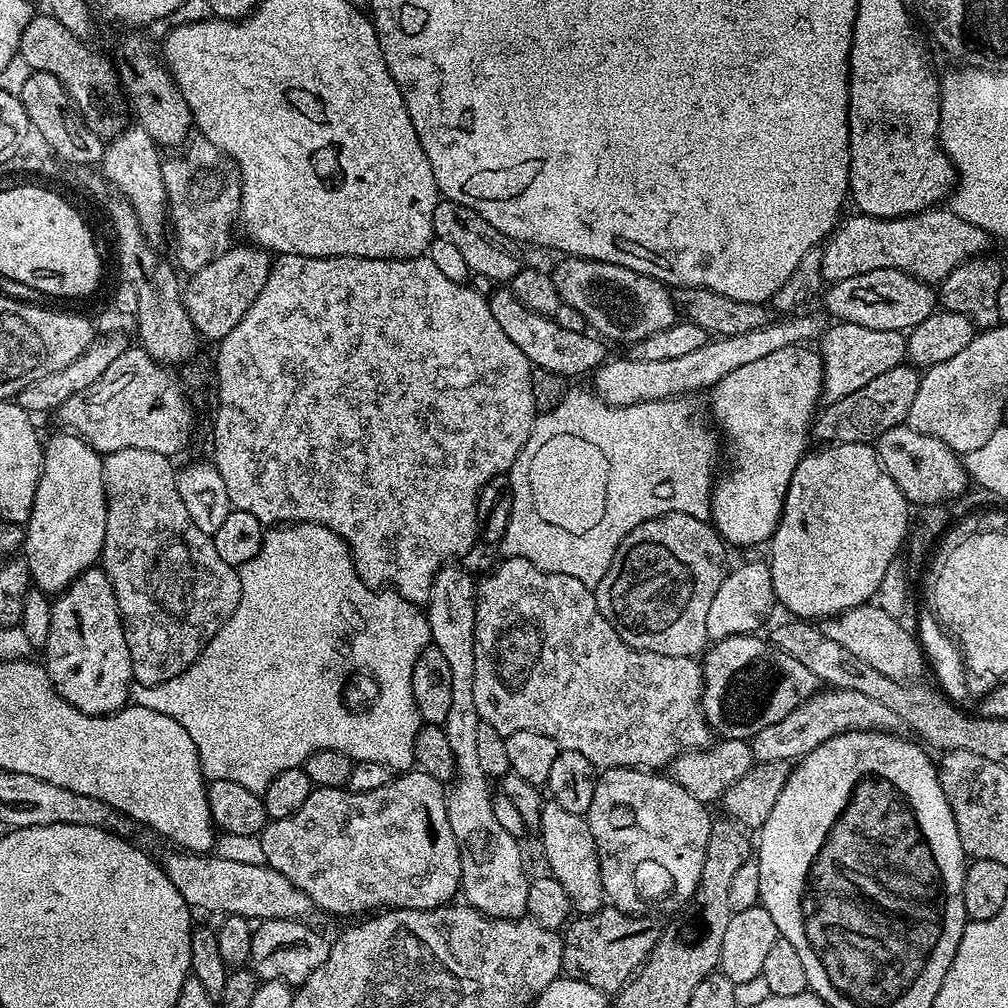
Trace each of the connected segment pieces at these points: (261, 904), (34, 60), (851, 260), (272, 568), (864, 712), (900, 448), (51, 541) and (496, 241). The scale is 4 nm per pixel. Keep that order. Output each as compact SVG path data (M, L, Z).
M172 850L162 860L164 873L174 882L178 894L187 902L189 908L204 912L220 912L224 916L245 916L250 922L262 920L303 920L311 921L318 909L294 882L282 878L278 870L262 866L245 866L218 858L215 854L197 854L183 850Z
M36 14L26 30L22 30L18 55L26 58L33 72L54 74L54 78L58 78L58 82L62 82L62 86L68 91L72 105L84 119L84 125L107 142L122 131L124 112L126 116L126 97L113 61L109 57L107 60L102 53L95 52L90 45L91 43L70 34L70 30L66 30L66 26L62 26L62 22L58 22L53 16Z
M933 206L912 216L895 216L889 220L855 215L848 221L845 219L823 245L820 274L825 281L854 278L854 274L866 274L866 270L893 268L936 286L965 260L989 251L989 233L958 218L958 214L944 206Z
M281 524L265 531L262 550L250 558L239 568L240 601L230 614L230 618L210 638L210 642L202 650L202 654L185 672L157 684L133 683L130 689L132 704L142 706L146 710L158 710L158 714L166 714L166 718L174 718L186 734L190 734L194 746L198 750L200 770L209 781L229 780L238 782L238 786L246 786L246 790L263 793L264 788L282 770L299 768L312 752L318 750L338 750L349 756L352 761L382 762L393 770L408 770L415 765L414 738L421 726L419 712L415 706L414 694L411 693L411 674L414 664L418 662L431 641L428 617L417 605L391 590L377 590L362 582L356 573L350 550L334 530L321 524Z
M834 688L817 691L806 702L802 702L782 722L774 722L774 726L766 726L766 730L758 730L751 738L753 761L765 764L766 762L799 761L801 756L810 754L822 742L834 738L843 732L853 730L879 730L895 733L901 727L898 714L882 702L874 702L874 698L862 694L858 690L849 688Z
M907 423L886 430L886 434L882 434L879 440L875 441L874 447L886 474L894 478L898 490L902 490L909 505L944 504L955 496L962 495L968 484L970 485L965 461L953 448L946 446L946 442L938 438L909 428Z
M75 434L56 436L43 445L44 462L40 469L38 490L34 494L32 513L24 528L22 557L29 566L31 583L45 594L59 594L86 569L100 560L106 538L106 494L102 482L104 456L94 451L82 437Z
M441 199L435 206L432 230L439 241L442 239L452 244L463 262L484 278L506 284L524 267L524 261L522 261L524 250L519 241L502 234L500 230L495 230L494 226L486 222L477 211L460 203Z

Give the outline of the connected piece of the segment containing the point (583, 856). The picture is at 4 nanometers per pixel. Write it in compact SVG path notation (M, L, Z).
M548 802L540 812L538 835L540 844L544 847L544 860L548 863L547 871L561 884L569 896L571 907L580 914L597 912L605 907L606 897L602 886L600 859L587 819L578 814L570 814L570 810Z

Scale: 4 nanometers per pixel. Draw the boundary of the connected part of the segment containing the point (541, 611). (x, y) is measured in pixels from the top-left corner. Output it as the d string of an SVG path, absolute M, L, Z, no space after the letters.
M509 556L501 561L501 564L476 586L474 706L478 706L478 714L483 723L494 726L494 730L498 730L504 737L518 730L534 730L538 734L546 734L546 738L554 738L554 742L559 744L561 749L574 750L590 758L590 762L600 770L606 768L660 770L671 765L683 752L707 749L713 743L714 733L708 727L700 705L700 695L704 689L704 669L693 657L663 656L657 652L640 652L636 648L631 648L614 630L614 626L606 622L606 618L596 605L595 591L589 585L578 582L578 578L570 578L570 574L554 574L542 570L526 558Z

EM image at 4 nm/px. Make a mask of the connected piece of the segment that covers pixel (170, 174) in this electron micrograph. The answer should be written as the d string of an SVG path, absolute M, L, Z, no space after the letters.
M199 134L193 135L182 150L169 156L172 157L169 160L167 157L160 169L168 195L167 223L170 236L172 232L176 239L174 264L181 273L191 274L206 266L213 256L228 251L233 243L232 228L234 232L240 215L240 174L224 153Z

